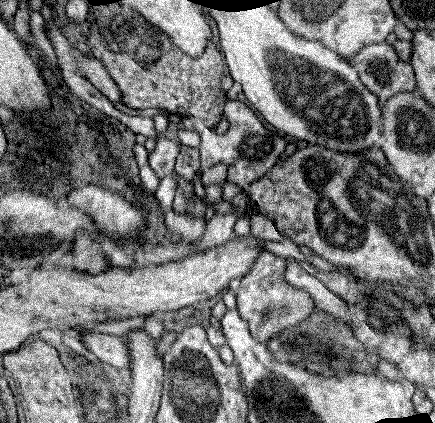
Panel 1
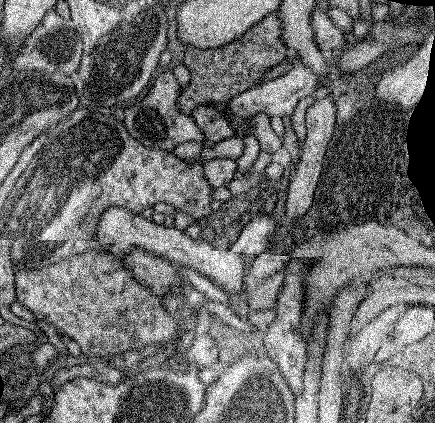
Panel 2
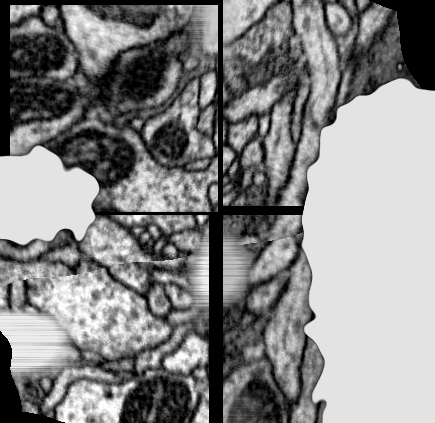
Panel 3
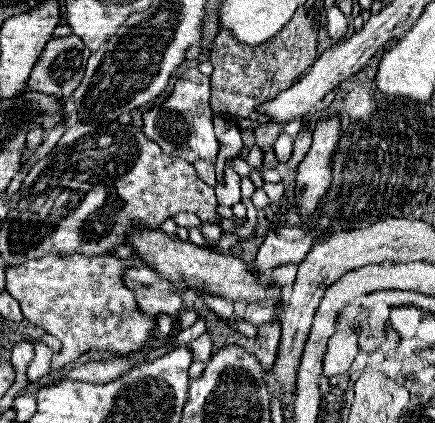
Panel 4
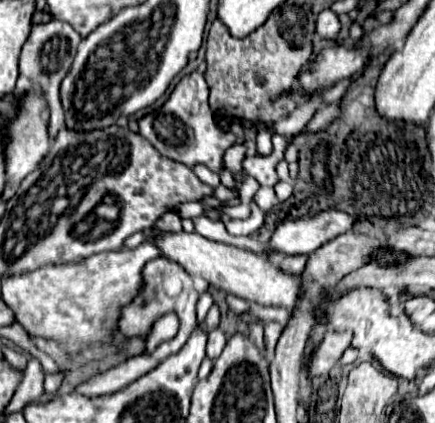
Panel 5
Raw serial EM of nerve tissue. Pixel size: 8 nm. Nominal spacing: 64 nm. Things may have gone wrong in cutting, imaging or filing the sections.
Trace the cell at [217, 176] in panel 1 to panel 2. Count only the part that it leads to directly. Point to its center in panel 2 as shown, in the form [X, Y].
[189, 152]

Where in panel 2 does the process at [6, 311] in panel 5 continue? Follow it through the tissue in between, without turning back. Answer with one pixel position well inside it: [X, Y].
[21, 312]

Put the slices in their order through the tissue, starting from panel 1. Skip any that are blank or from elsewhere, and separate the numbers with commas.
1, 5, 4, 2, 3

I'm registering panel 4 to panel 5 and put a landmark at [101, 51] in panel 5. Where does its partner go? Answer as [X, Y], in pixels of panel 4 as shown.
[108, 58]

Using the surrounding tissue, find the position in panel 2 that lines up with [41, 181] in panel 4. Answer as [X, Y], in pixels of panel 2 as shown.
[34, 180]

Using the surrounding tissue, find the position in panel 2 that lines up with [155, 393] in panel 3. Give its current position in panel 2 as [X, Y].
[148, 397]

